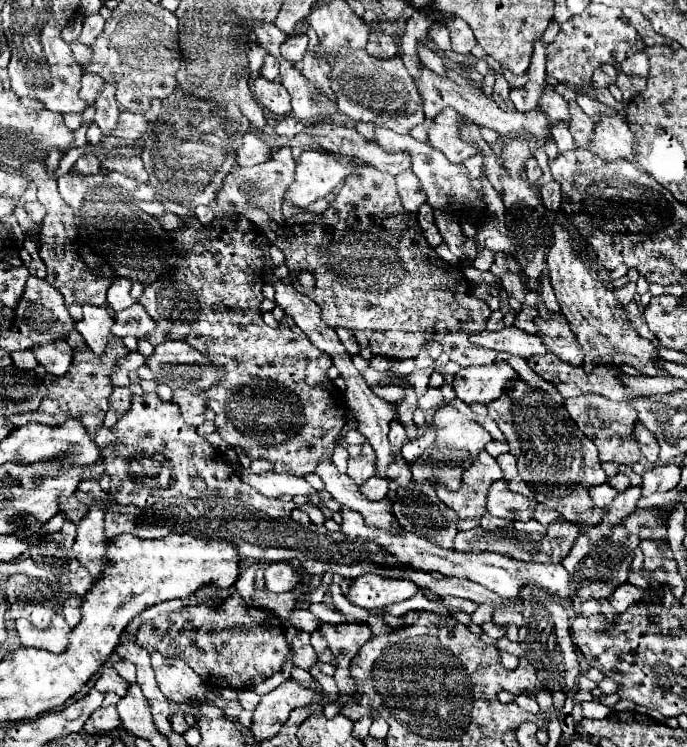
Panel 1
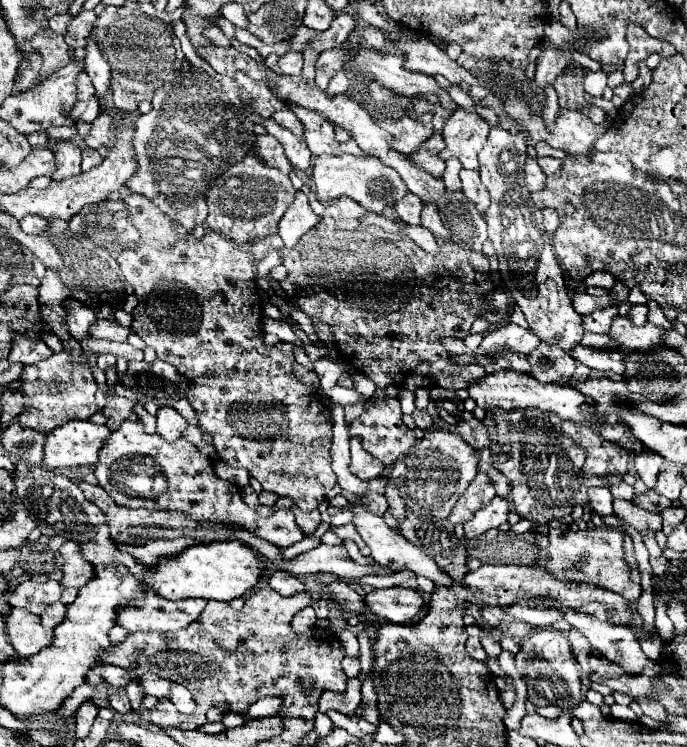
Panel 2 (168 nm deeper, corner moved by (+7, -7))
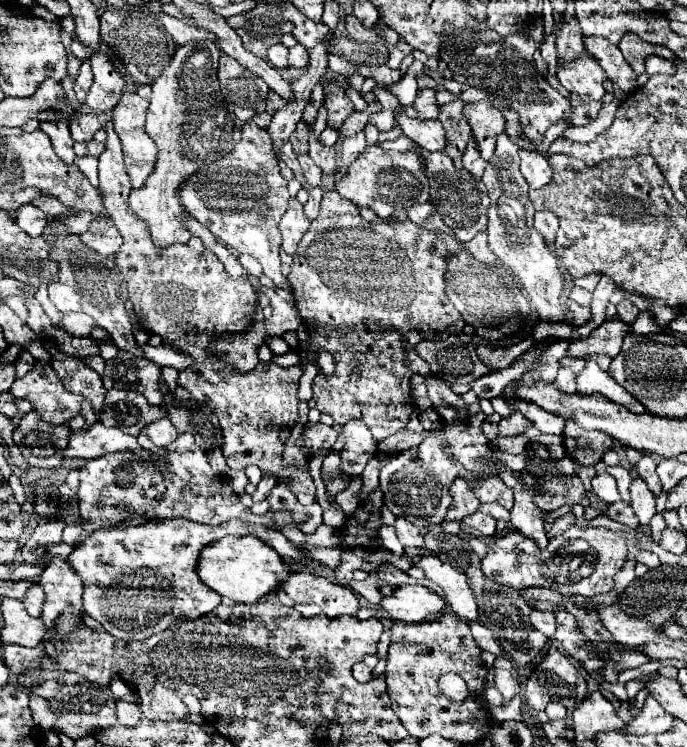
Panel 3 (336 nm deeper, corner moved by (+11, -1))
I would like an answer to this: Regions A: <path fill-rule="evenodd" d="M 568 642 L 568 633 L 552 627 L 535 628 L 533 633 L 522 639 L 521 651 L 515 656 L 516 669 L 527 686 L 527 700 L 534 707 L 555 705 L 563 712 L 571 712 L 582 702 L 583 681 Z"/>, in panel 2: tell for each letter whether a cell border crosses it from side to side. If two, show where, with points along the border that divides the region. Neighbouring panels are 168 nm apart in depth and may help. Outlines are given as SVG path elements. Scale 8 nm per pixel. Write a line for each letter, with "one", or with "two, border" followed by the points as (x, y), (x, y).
A: one

